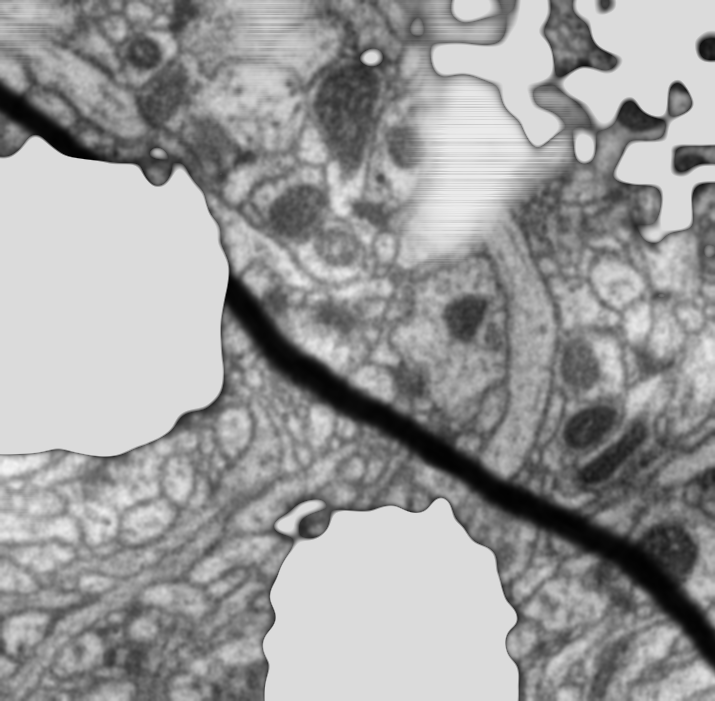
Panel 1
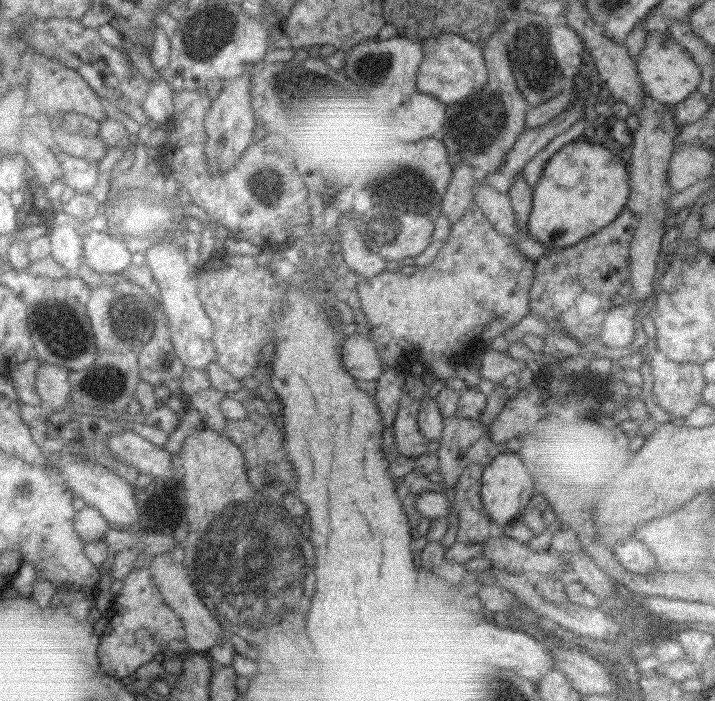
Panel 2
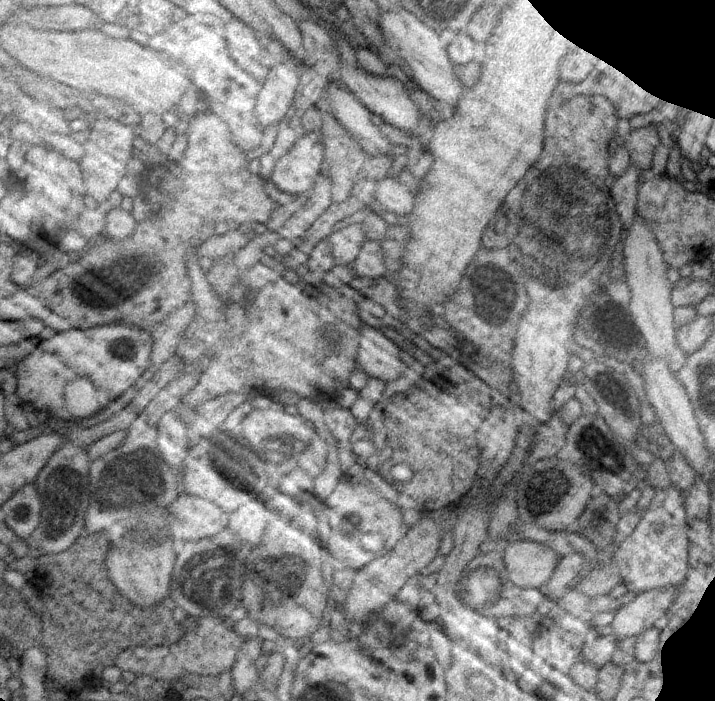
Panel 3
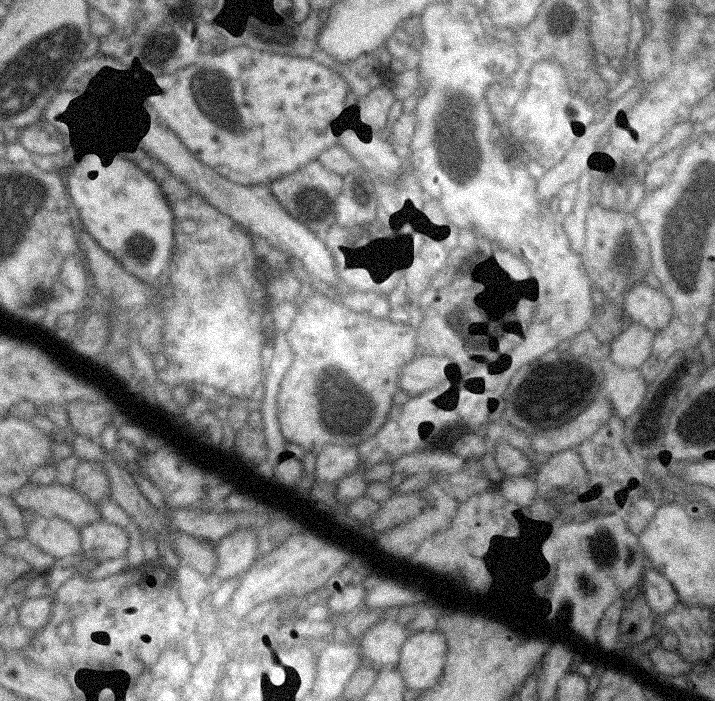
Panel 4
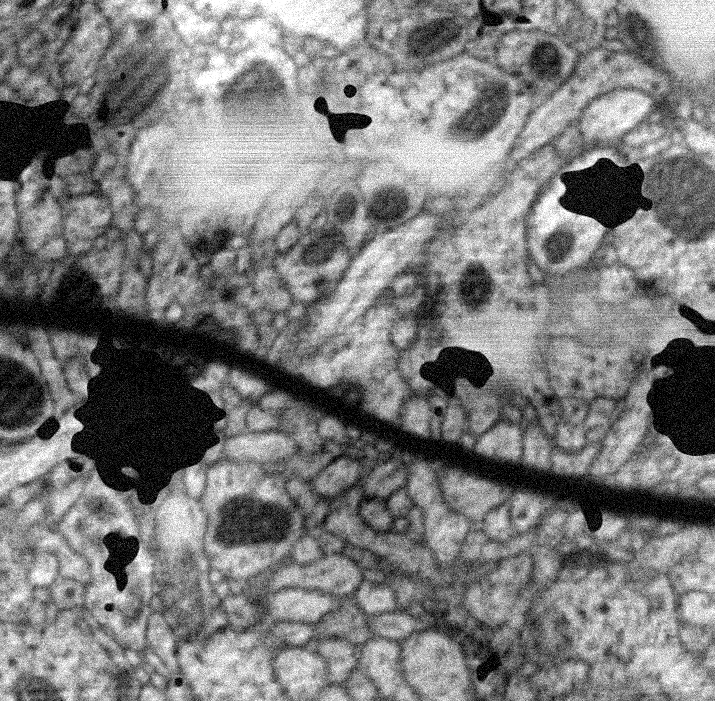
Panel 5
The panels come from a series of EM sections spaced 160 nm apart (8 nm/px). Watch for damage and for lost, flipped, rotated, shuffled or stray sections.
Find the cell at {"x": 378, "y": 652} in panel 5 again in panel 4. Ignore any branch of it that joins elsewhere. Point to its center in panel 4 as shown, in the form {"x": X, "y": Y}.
{"x": 335, "y": 663}

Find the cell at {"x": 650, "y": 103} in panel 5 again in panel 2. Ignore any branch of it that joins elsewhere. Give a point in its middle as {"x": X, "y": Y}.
{"x": 668, "y": 73}

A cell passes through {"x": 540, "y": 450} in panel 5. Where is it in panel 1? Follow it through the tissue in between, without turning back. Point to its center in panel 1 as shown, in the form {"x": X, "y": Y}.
{"x": 178, "y": 475}

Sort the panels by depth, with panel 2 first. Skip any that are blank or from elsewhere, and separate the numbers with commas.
2, 3, 1, 4, 5

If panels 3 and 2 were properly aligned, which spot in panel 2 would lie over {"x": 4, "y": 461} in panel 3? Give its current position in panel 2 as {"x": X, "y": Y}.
{"x": 601, "y": 72}

